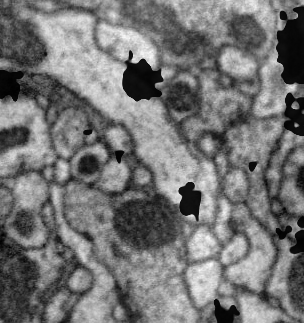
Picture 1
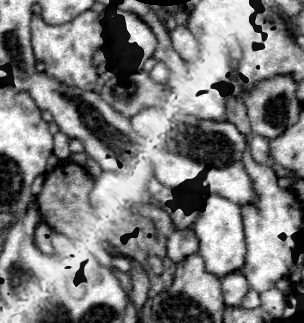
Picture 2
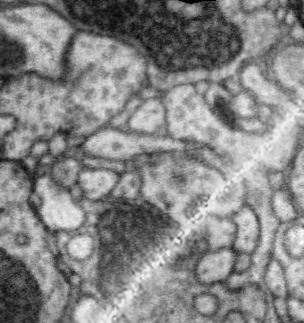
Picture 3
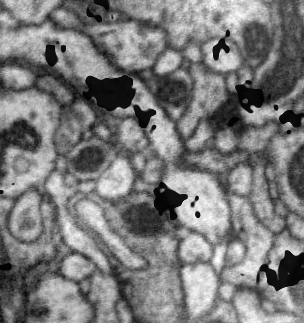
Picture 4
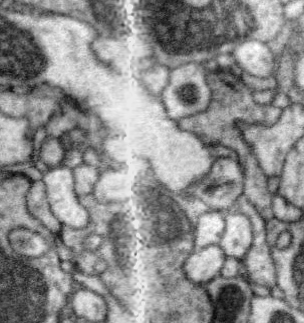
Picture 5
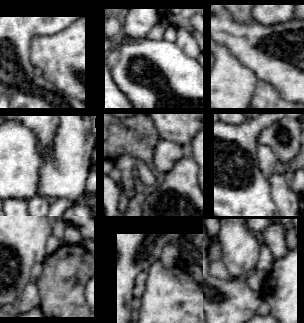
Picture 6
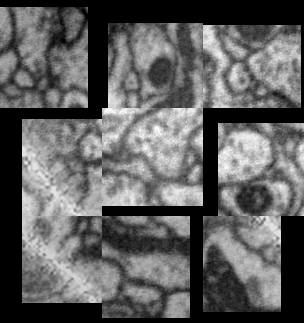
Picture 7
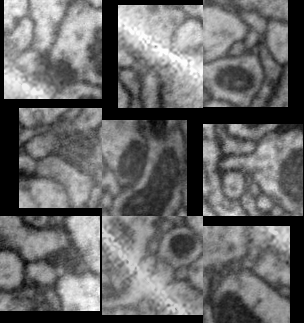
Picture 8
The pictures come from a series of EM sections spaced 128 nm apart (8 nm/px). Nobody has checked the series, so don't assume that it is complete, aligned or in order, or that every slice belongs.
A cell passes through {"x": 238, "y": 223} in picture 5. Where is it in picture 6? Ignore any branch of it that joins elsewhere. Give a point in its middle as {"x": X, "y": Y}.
{"x": 17, "y": 214}

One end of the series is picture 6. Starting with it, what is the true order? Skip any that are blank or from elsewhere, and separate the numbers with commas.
6, 2, 7, 8, 4, 1, 5, 3

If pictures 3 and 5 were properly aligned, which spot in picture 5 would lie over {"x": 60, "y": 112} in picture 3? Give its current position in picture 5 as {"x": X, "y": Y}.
{"x": 67, "y": 116}

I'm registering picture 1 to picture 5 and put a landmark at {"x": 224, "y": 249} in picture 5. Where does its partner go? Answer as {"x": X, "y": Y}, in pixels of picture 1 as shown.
{"x": 224, "y": 260}

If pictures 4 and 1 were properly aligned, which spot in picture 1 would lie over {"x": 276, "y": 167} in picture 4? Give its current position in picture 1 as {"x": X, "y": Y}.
{"x": 276, "y": 167}

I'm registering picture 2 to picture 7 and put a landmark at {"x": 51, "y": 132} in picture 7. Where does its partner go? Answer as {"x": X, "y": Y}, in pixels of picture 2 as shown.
{"x": 146, "y": 225}

